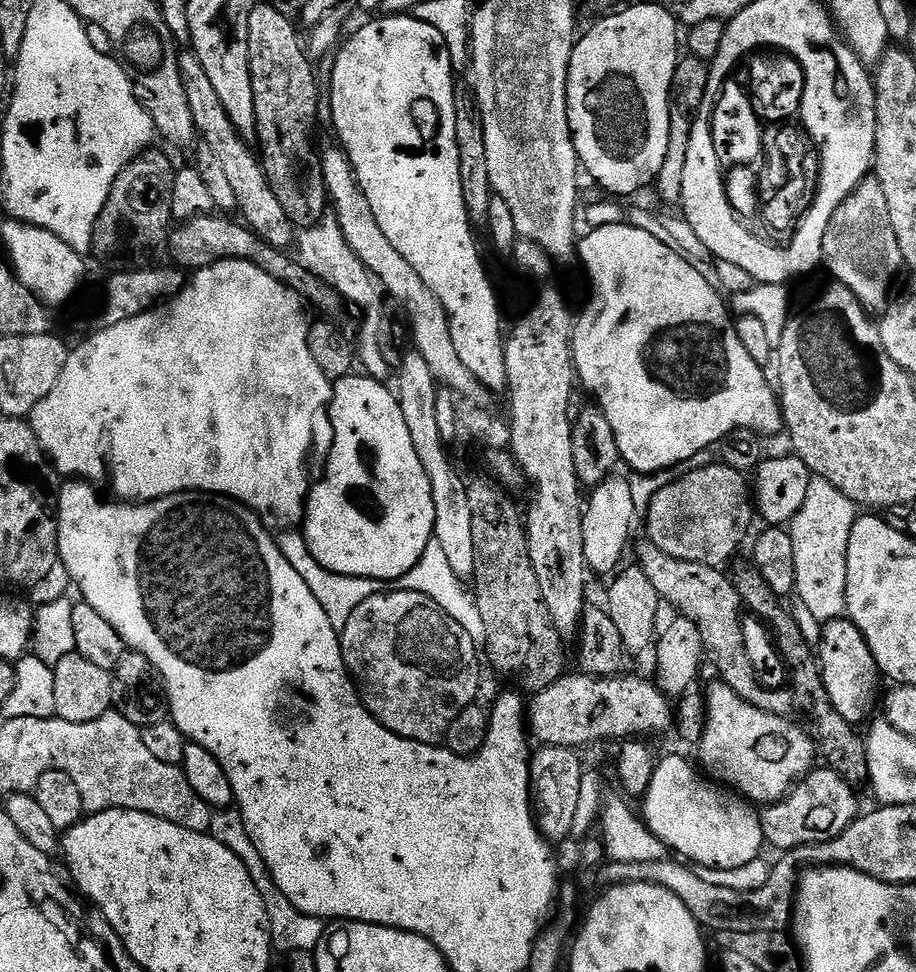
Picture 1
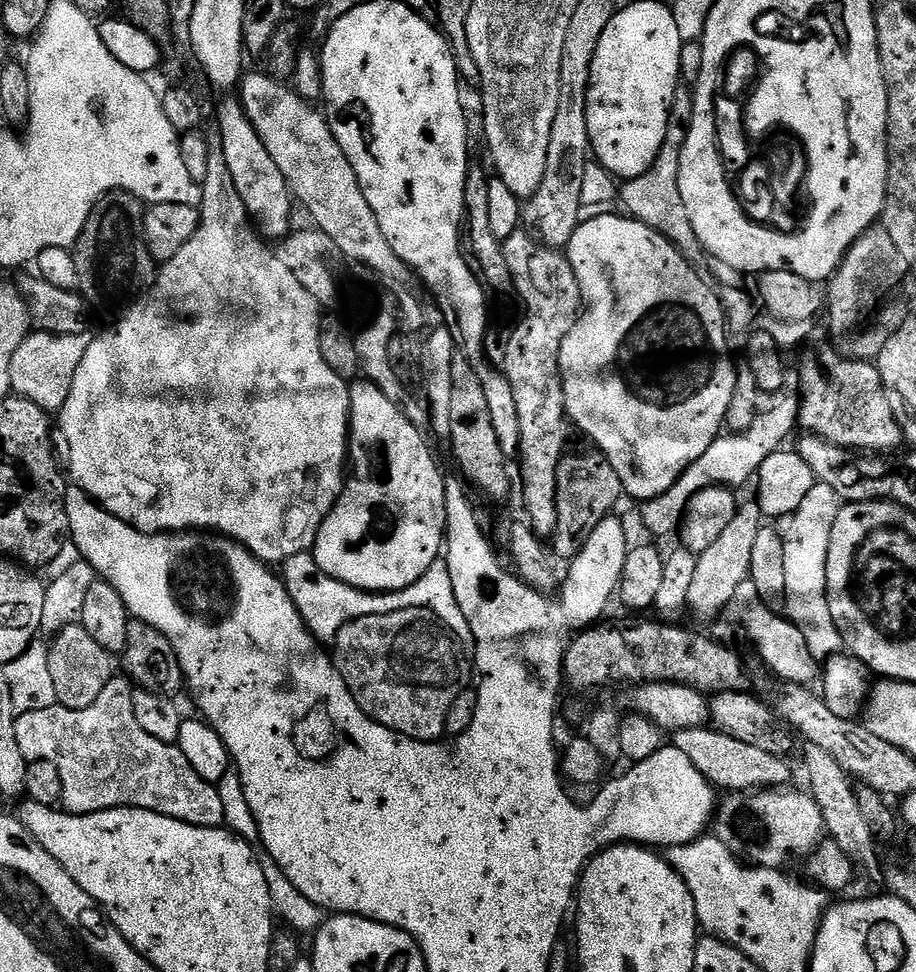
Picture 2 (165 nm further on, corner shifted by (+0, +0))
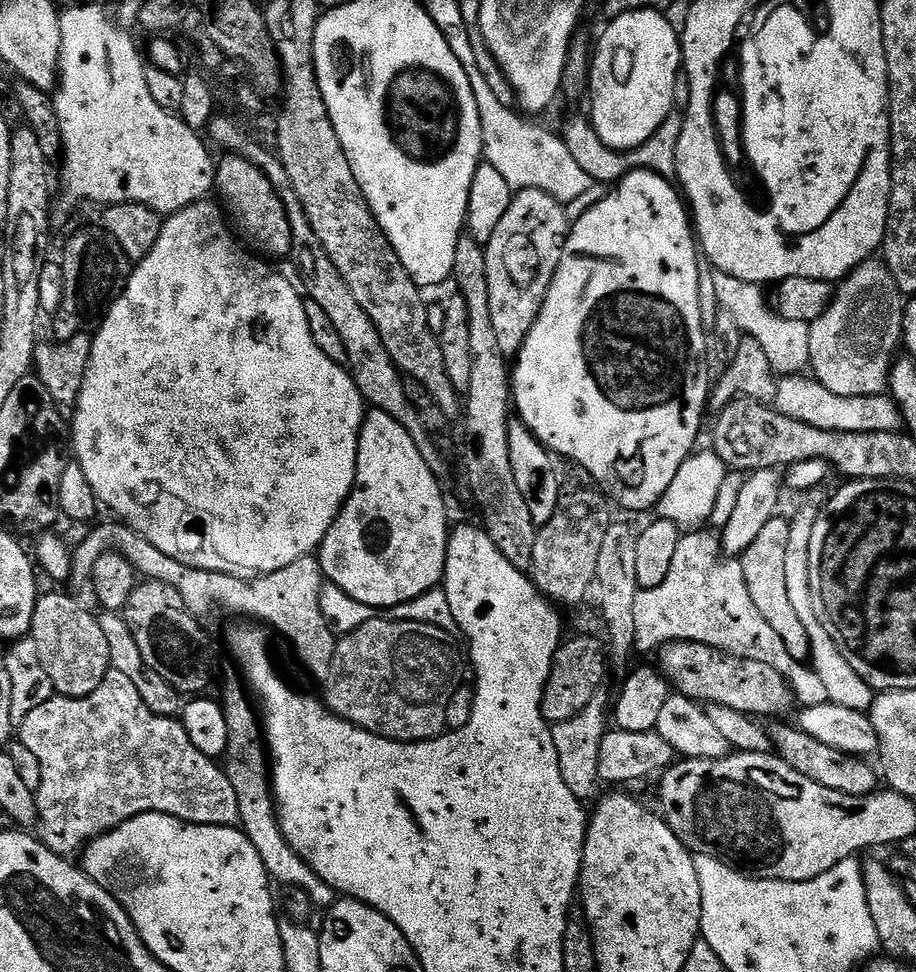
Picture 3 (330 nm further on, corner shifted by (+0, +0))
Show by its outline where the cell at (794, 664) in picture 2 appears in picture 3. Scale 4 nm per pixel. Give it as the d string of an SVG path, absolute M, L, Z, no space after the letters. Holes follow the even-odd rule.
M699 530L681 535L670 572L660 586L639 589L634 600L636 648L641 652L658 650L673 640L689 640L718 648L732 656L750 658L774 666L778 674L788 679L793 697L804 708L829 703L826 685L807 663L793 658L782 638L775 632L750 599L746 590L746 574L742 574L739 559L725 558L720 537L712 530Z

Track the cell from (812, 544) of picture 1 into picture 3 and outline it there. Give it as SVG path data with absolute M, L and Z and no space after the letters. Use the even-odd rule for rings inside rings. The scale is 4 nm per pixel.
M800 508L788 520L790 542L786 549L786 590L798 619L802 621L802 626L806 626L806 638L810 638L810 667L826 685L829 701L838 706L846 706L846 710L868 712L874 699L874 689L862 678L858 678L858 674L854 674L854 666L846 662L838 646L834 646L834 638L830 638L826 626L818 622L818 614L814 614L814 600L810 598L810 534L814 534L817 515L817 509Z

